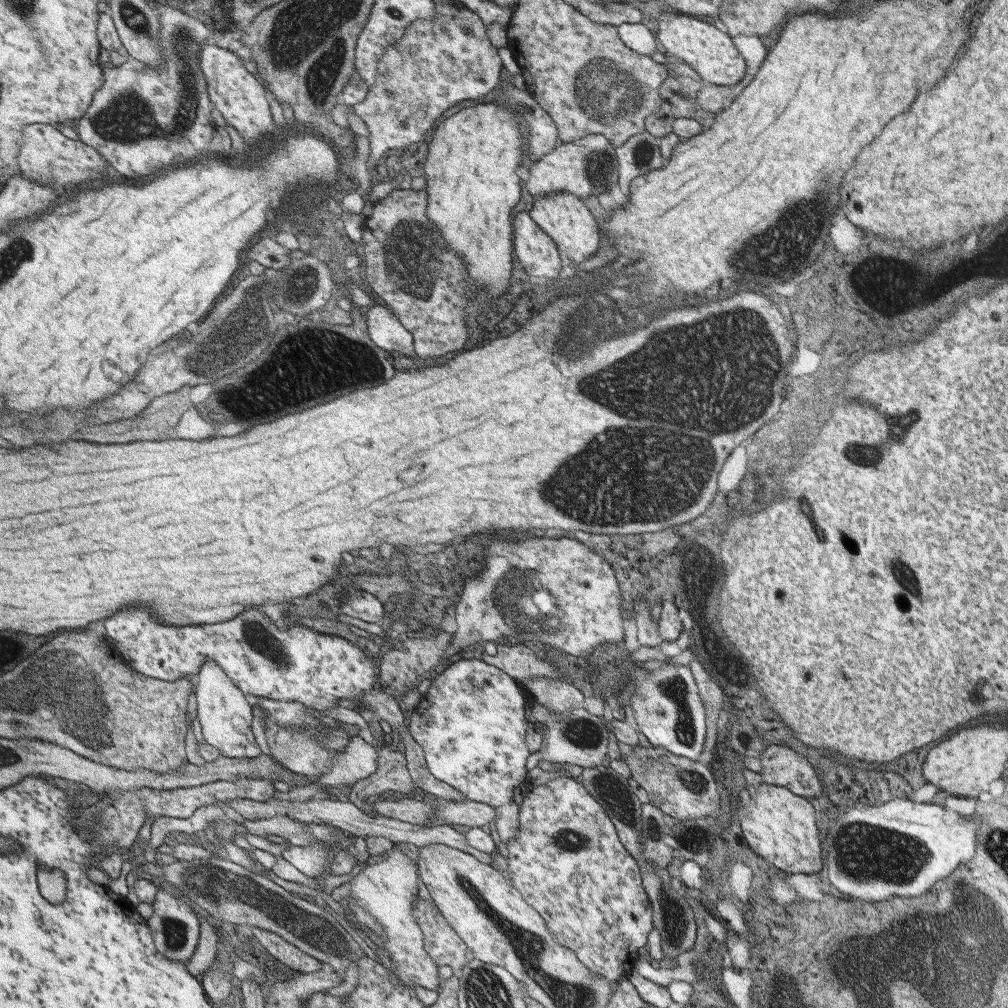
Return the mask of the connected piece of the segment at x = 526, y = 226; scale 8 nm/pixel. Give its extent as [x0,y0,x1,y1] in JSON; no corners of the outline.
[514,207,561,279]

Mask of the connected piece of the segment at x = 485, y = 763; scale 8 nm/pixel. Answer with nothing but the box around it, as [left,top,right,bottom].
[405,658,529,806]

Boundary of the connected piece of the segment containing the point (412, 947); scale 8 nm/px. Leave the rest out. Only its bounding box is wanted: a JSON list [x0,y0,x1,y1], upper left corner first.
[349,851,440,991]

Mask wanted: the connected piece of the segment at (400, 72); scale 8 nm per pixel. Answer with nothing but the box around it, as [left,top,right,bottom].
[355,1,501,172]

